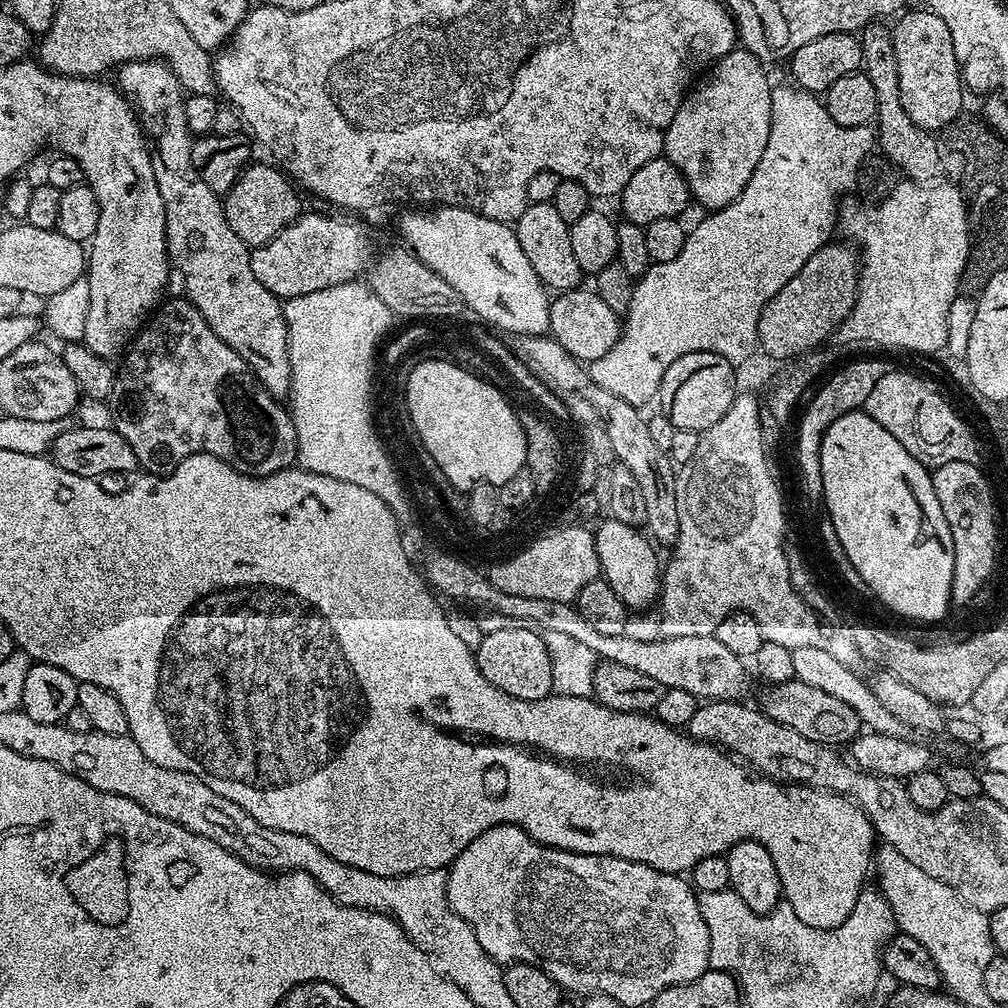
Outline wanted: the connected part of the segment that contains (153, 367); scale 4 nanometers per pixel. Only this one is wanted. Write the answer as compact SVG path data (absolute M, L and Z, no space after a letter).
M181 298L181 300L172 300L169 304L161 303L158 312L161 312L160 317L157 315L155 318L149 319L144 327L136 333L130 347L123 353L122 359L119 361L119 363L121 362L120 368L118 364L115 369L112 382L110 397L112 420L110 420L110 424L118 434L122 434L122 438L126 438L126 442L130 442L130 450L134 450L137 465L148 474L167 474L174 466L178 466L178 462L182 462L194 454L205 452L247 476L269 476L284 468L293 467L296 464L296 424L291 418L289 409L285 405L283 408L280 405L283 403L278 402L277 397L269 394L257 382L256 375L249 370L247 362L238 354L234 354L234 350L230 350L230 346L226 346L226 342L222 342L222 338L218 338L218 334L214 334L214 330L210 330L206 318L202 318L202 314L195 308L191 300Z

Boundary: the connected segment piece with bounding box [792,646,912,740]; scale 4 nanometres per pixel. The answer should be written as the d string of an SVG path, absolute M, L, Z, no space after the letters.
M798 646L792 649L792 657L796 679L806 682L806 686L814 686L833 698L846 702L846 706L850 706L850 710L858 714L861 725L867 726L878 734L886 734L887 737L911 739L911 729L900 718L894 717L890 710L886 710L886 706L882 706L878 694L874 694L871 683L867 679L864 681L863 675L855 673L844 663L838 662L829 651L818 649L815 646Z

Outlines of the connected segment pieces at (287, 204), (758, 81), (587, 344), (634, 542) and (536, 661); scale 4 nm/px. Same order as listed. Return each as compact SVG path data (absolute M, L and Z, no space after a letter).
M249 163L241 171L234 186L222 200L226 222L230 222L230 230L234 230L234 234L238 234L238 238L242 238L242 242L249 246L270 242L283 228L295 222L302 212L301 193L294 187L293 181L271 163L256 163Z
M744 47L733 48L711 65L705 84L697 83L685 95L666 130L663 155L682 174L682 178L688 183L691 199L695 203L697 200L704 210L725 208L730 202L734 202L738 194L742 194L746 182L750 182L750 174L754 174L758 161L762 159L762 150L766 150L772 121L773 85L768 84L764 67L762 61Z
M581 286L572 289L571 292L559 293L549 303L550 322L548 332L552 339L558 341L570 355L581 362L591 362L594 359L601 359L620 341L622 335L621 317L594 290L586 290Z
M611 518L605 520L594 532L601 575L629 609L645 609L642 607L659 597L662 587L662 568L654 552L655 547L637 527Z
M528 626L485 631L475 654L478 670L482 670L482 678L486 678L490 686L498 686L498 690L523 700L541 700L553 695L552 663L539 631Z

